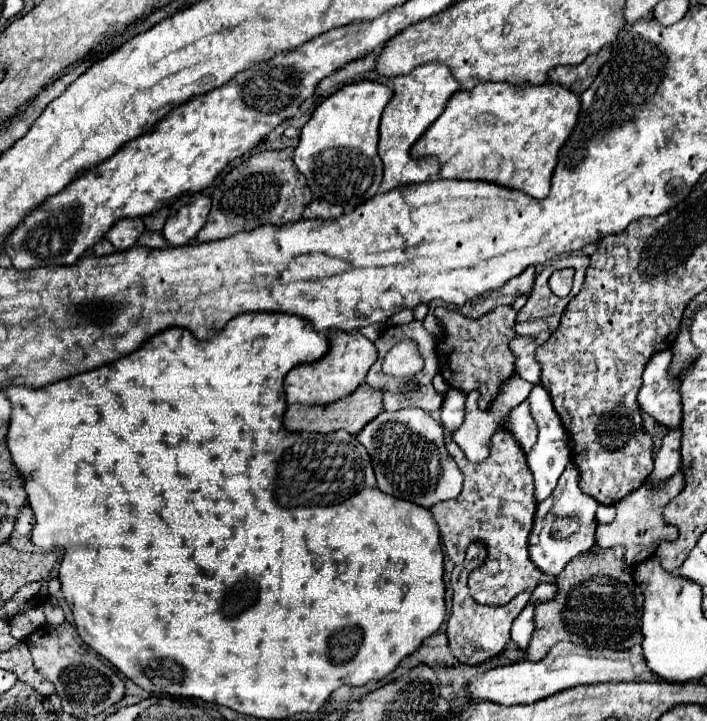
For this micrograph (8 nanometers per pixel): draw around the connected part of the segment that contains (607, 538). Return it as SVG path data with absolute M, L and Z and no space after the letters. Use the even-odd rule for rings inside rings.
M676 473L660 489L644 485L638 491L634 491L632 495L620 499L614 505L616 507L614 521L612 523L598 523L598 531L596 531L598 545L604 547L604 549L610 549L610 547L616 547L616 545L624 545L626 547L626 563L628 565L632 565L632 563L638 565L640 561L646 561L648 557L654 557L654 553L656 553L656 549L658 549L658 545L662 541L676 541L676 537L678 537L678 529L664 521L662 509L682 489L684 489L684 477L682 477L682 473Z

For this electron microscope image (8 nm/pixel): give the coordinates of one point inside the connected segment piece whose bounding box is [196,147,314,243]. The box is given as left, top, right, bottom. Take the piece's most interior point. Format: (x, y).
(267, 189)

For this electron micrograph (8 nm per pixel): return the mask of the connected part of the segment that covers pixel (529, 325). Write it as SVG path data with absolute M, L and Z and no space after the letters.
M578 255L578 265L584 265L584 267L578 269L576 283L574 283L574 287L572 287L568 297L558 297L548 287L548 277L554 271L554 263L540 271L540 275L536 277L534 289L528 295L526 305L518 311L516 325L514 325L514 331L518 335L538 335L542 331L556 329L560 325L560 315L564 313L566 305L582 289L584 275L586 275L586 269L588 269L588 257L586 255Z

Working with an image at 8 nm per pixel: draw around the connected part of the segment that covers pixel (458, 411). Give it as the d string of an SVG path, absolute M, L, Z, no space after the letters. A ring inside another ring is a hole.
M448 387L448 391L444 393L444 401L440 407L442 413L442 425L450 431L458 429L464 421L464 401L466 401L466 393L460 393L458 389Z

